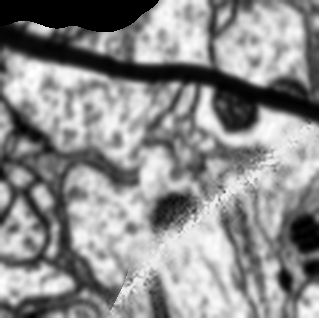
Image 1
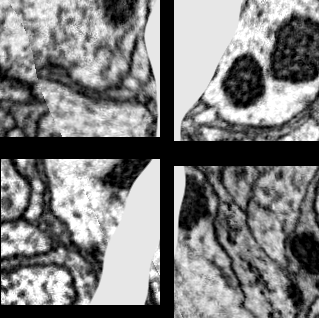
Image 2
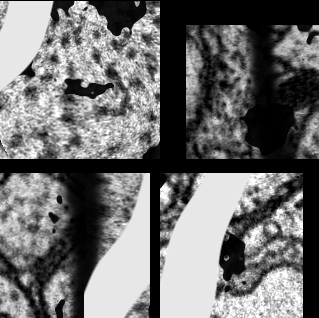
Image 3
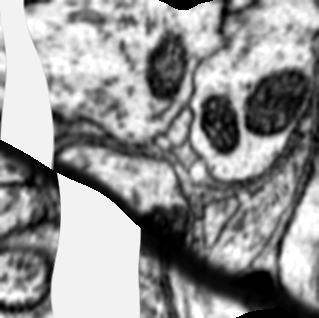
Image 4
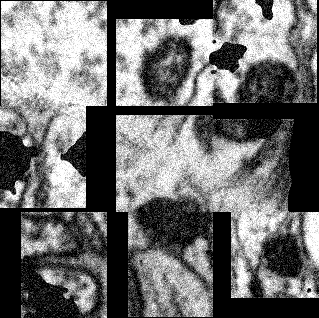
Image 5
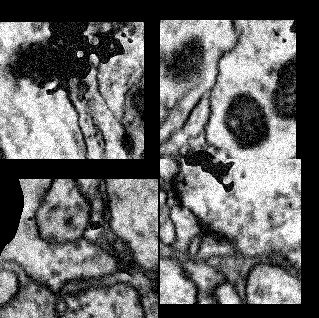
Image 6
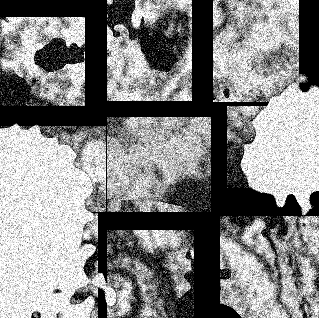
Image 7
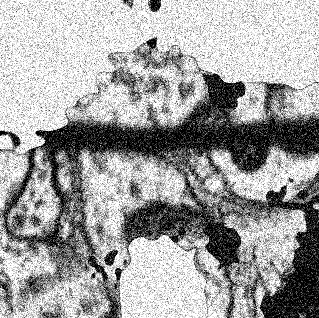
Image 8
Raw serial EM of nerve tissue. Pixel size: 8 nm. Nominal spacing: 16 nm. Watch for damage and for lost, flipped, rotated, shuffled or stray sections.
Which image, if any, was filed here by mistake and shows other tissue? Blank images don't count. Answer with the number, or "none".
3

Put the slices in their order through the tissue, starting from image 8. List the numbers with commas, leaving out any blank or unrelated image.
8, 4, 5, 7, 2, 6, 1

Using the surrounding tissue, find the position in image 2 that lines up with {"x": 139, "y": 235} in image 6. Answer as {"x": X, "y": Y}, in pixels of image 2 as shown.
{"x": 77, "y": 217}

